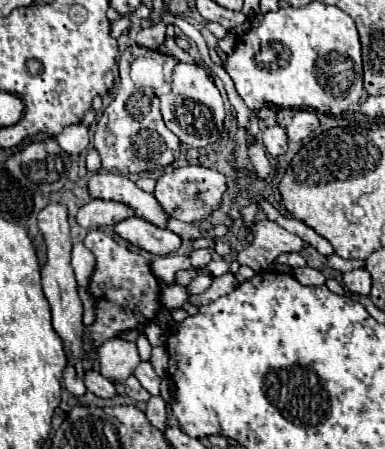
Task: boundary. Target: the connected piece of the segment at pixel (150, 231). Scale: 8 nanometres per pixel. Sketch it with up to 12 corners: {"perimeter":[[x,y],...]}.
{"perimeter":[[137,216],[115,232],[151,254],[171,254],[181,238]]}

